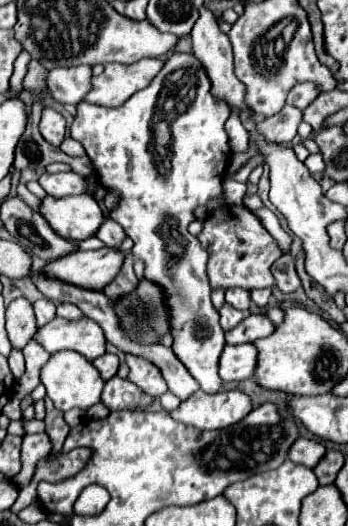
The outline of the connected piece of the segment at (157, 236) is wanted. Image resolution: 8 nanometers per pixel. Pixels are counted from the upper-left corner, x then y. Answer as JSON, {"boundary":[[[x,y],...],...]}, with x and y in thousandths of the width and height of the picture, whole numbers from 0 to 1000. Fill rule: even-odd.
{"boundary":[[[497,103],[468,133],[440,148],[440,156],[388,175],[359,198],[336,205],[296,205],[279,198],[233,194],[221,202],[216,228],[204,236],[204,262],[227,266],[267,312],[273,331],[284,335],[284,350],[307,361],[330,361],[342,369],[330,399],[313,411],[353,430],[365,449],[388,460],[382,483],[417,498],[417,525],[474,548],[486,559],[480,578],[491,582],[491,639],[503,643],[497,669],[537,696],[549,715],[572,726],[578,741],[595,749],[618,749],[641,741],[641,722],[624,711],[624,684],[647,658],[647,639],[629,620],[629,597],[606,578],[606,548],[589,521],[595,479],[578,471],[572,456],[537,441],[537,430],[560,418],[560,395],[589,392],[595,399],[618,399],[641,392],[641,331],[658,300],[652,255],[641,247],[647,228],[658,224],[658,209],[647,198],[629,198],[601,179],[601,152],[555,103]],[[451,240],[486,243],[486,270],[463,270],[463,255]],[[474,414],[503,418],[503,437],[491,441],[491,460],[514,464],[520,483],[497,483],[486,475],[486,460],[468,449]]]}

